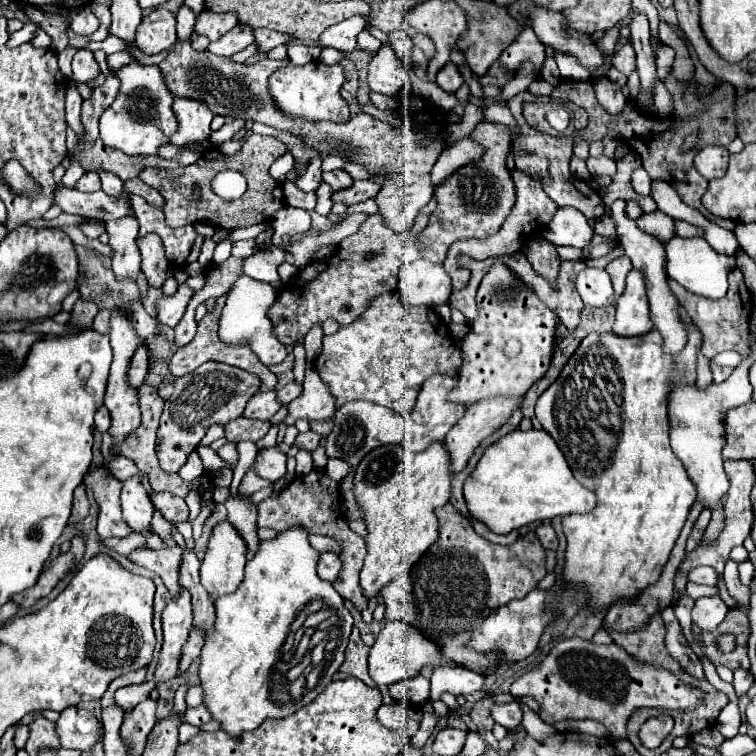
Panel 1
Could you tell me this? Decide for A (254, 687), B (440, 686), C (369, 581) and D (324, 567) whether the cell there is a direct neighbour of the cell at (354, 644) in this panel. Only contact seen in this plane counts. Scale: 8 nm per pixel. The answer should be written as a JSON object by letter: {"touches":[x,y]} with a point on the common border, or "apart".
{"A":{"touches":[346,648]},"B":"apart","C":"apart","D":"apart"}

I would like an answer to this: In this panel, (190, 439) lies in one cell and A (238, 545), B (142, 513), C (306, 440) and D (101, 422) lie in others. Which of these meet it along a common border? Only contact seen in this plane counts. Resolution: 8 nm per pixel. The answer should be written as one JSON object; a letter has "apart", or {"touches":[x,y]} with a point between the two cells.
{"A":"apart","B":"apart","C":"apart","D":"apart"}

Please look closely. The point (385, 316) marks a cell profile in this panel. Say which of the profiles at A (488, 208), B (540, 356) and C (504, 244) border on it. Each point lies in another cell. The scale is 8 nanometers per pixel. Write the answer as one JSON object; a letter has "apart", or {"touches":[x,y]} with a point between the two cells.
{"A":{"touches":[366,308]},"B":{"touches":[462,359]},"C":"apart"}

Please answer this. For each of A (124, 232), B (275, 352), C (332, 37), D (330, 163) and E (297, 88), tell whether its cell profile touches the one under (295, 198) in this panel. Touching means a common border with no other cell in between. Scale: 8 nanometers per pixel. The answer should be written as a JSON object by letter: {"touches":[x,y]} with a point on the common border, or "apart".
{"A":"apart","B":"apart","C":"apart","D":"apart","E":"apart"}

